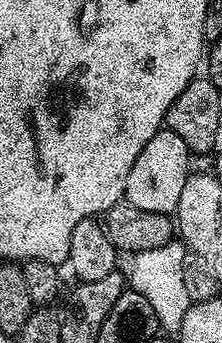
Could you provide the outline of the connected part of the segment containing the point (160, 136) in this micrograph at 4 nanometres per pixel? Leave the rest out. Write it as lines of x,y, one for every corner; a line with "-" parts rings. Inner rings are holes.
169,128
157,131
154,137
143,147
139,157
135,159
131,172
127,175
124,200
135,205
137,209
151,213
174,214
178,207
179,196
191,173
189,168
191,153
183,139

